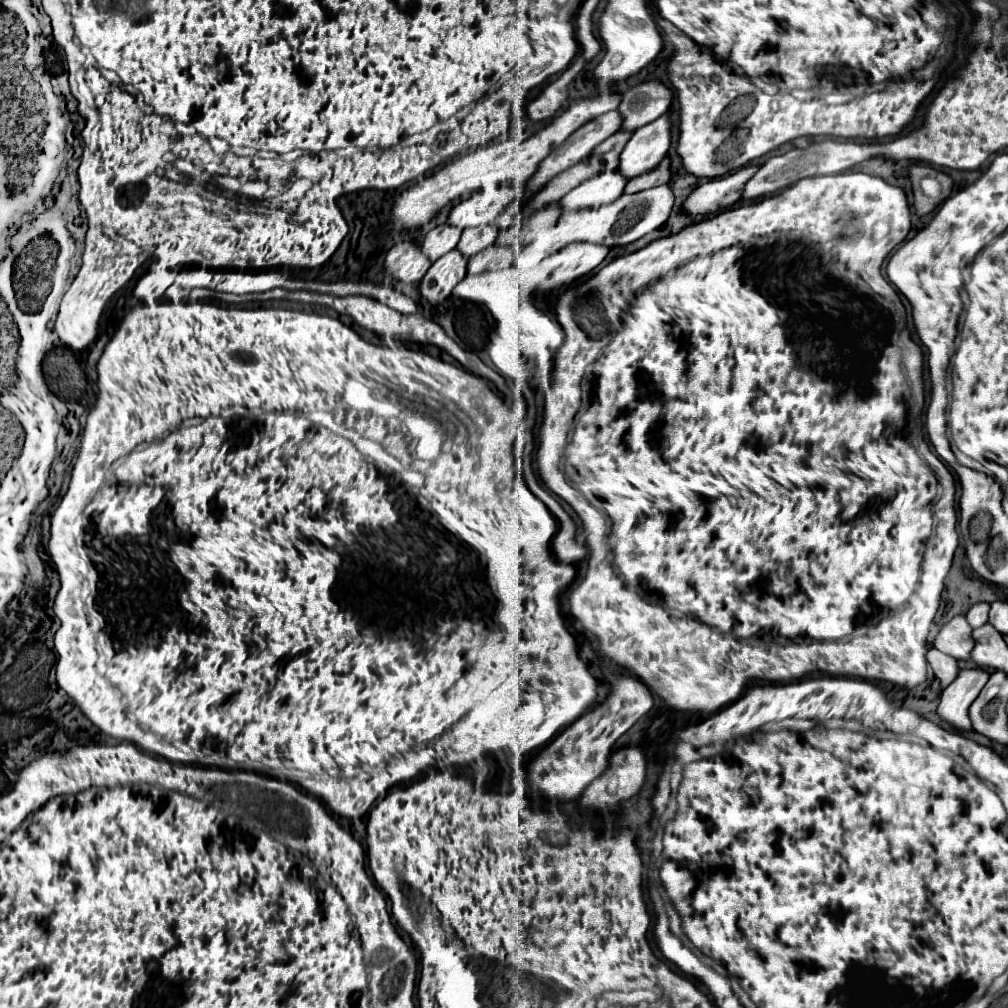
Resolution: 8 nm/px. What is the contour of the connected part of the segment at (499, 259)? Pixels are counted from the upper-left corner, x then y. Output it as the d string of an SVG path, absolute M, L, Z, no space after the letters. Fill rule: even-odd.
M491 244L485 250L481 250L479 254L469 258L467 272L477 274L483 270L501 270L501 268L511 266L511 262L513 262L513 250L509 246Z

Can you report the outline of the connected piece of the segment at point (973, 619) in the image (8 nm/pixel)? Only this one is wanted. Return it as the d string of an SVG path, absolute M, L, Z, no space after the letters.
M977 602L967 612L967 620L973 628L979 628L979 626L987 624L987 618L989 618L989 604L987 602Z

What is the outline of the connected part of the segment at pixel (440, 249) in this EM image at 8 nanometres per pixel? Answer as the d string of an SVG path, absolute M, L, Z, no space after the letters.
M441 224L441 226L435 226L433 230L429 230L423 240L423 250L425 250L427 258L431 258L431 262L435 262L437 258L441 258L449 250L453 250L461 238L461 232L463 230L459 226L451 226L451 224Z

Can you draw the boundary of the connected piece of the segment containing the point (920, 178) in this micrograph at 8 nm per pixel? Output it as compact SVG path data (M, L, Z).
M911 166L909 178L913 182L915 194L915 210L917 216L927 216L938 208L949 196L953 188L951 176L931 166Z

